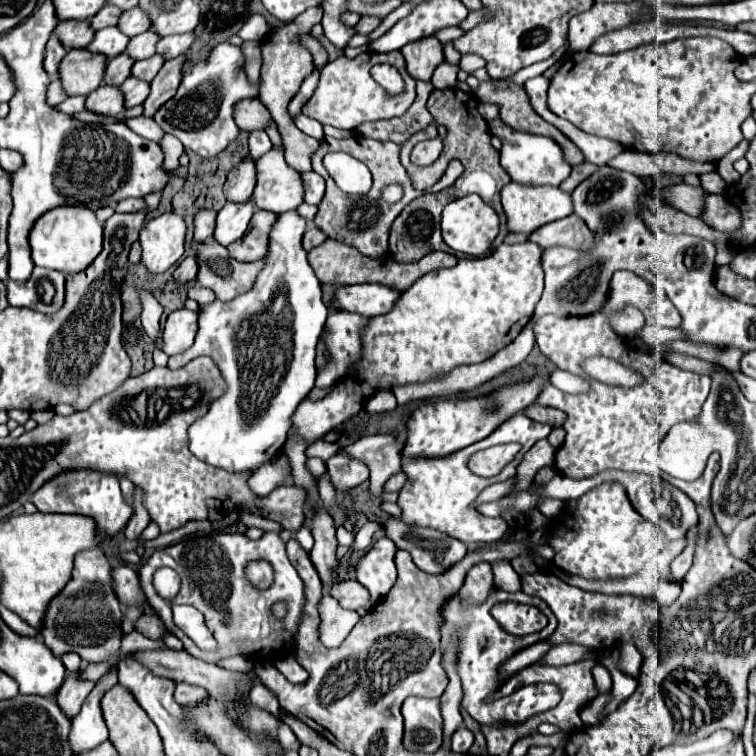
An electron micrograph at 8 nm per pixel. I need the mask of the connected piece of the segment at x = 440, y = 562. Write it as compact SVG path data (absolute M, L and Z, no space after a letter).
M386 514L382 522L386 536L400 548L412 554L412 560L420 570L428 574L446 572L456 560L462 560L466 554L466 544L434 528L420 528L402 522Z

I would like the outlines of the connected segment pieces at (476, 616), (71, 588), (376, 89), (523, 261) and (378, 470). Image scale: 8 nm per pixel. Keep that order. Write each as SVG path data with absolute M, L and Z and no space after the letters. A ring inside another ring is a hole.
M492 588L488 598L482 602L482 604L476 604L476 606L468 606L462 602L460 594L454 594L450 596L444 604L442 604L442 626L440 626L440 648L442 648L442 654L452 646L452 644L458 644L458 654L456 654L456 672L462 680L462 688L464 688L464 700L462 700L462 706L470 712L470 715L481 725L494 726L496 724L504 724L504 722L512 722L520 724L520 722L526 722L528 718L540 714L540 712L546 712L550 708L554 708L560 698L562 698L562 692L558 686L554 684L534 684L534 686L524 686L516 692L512 692L510 696L502 696L502 698L494 698L490 700L490 696L496 692L496 688L500 686L500 668L506 660L510 660L512 656L516 656L520 650L548 638L558 622L556 622L556 616L552 614L552 610L548 608L548 604L540 598L534 598L534 596L528 596L524 592L504 592L500 588ZM513 601L520 604L538 606L546 616L548 616L548 626L532 636L524 636L524 638L516 638L516 636L508 636L498 624L496 620L490 616L490 608L492 604L496 602Z
M102 550L80 552L76 556L76 564L72 570L70 584L64 586L64 592L52 600L52 612L48 612L44 622L44 644L56 654L62 656L64 652L78 652L86 662L102 662L124 658L120 656L120 620L122 608L120 602L114 598L112 592L112 578L108 576L112 566Z
M396 50L396 52L388 52L388 54L378 54L378 52L364 52L360 56L356 56L354 60L348 60L346 56L336 58L334 62L328 62L322 72L320 72L320 82L312 94L312 98L304 104L302 114L322 122L322 124L330 124L336 128L346 128L346 130L356 130L362 122L366 120L382 120L382 118L396 118L396 116L404 116L408 112L408 108L412 106L414 98L416 98L416 80L408 74L406 70L406 62L404 56ZM380 62L390 62L392 66L398 68L398 72L402 74L404 82L406 82L406 90L402 96L388 96L386 90L382 90L374 78L370 76L370 68L374 64Z
M526 240L522 244L500 244L492 254L482 258L460 258L452 268L440 268L428 272L416 280L410 290L402 292L398 306L384 314L370 318L370 324L364 332L364 360L354 366L354 370L322 400L304 400L292 414L290 436L298 434L306 446L318 442L326 432L342 426L346 420L356 416L363 409L366 400L378 390L390 390L396 384L406 382L426 382L434 376L448 372L460 364L474 364L488 360L500 348L508 346L532 318L532 312L542 296L544 288L544 270L542 270L542 252L538 244Z
M376 434L364 436L358 442L342 448L340 452L360 458L370 468L370 494L372 498L382 504L382 496L386 494L384 484L396 472L400 472L404 442L398 440L394 434Z

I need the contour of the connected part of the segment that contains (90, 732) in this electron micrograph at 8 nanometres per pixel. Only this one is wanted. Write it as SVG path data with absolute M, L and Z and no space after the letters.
M108 672L104 674L88 694L88 698L82 704L82 710L78 716L72 718L72 732L70 732L70 746L74 754L80 754L84 750L92 750L104 740L108 740L108 728L104 724L100 700L102 696L118 684L118 674Z

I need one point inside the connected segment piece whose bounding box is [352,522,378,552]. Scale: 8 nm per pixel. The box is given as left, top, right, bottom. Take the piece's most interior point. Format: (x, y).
(364, 537)

